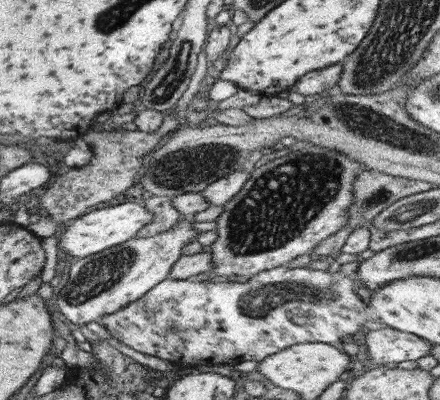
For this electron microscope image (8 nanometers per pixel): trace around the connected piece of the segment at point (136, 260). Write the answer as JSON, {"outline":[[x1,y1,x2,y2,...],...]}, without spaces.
{"outline":[[180,220,174,228,156,233,156,236,136,236,121,245,110,246,102,252,76,259,68,268,68,279,55,298,54,306,66,320,76,326,99,323,106,314,118,312,167,278,172,265,181,256,182,247,196,241,199,232,192,228,192,223,192,220]]}

